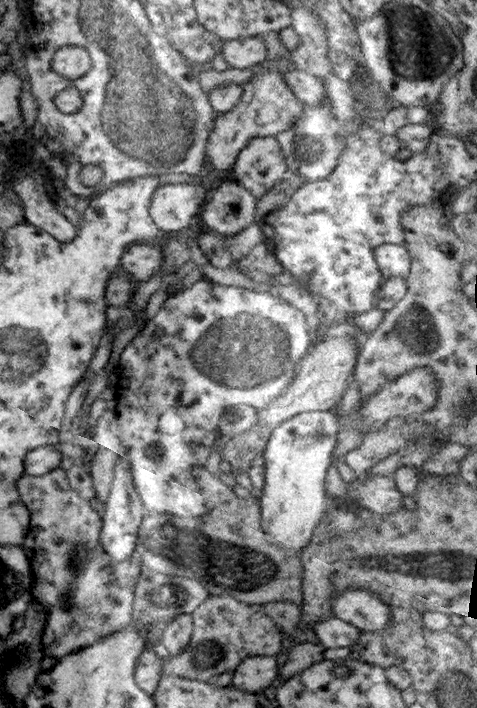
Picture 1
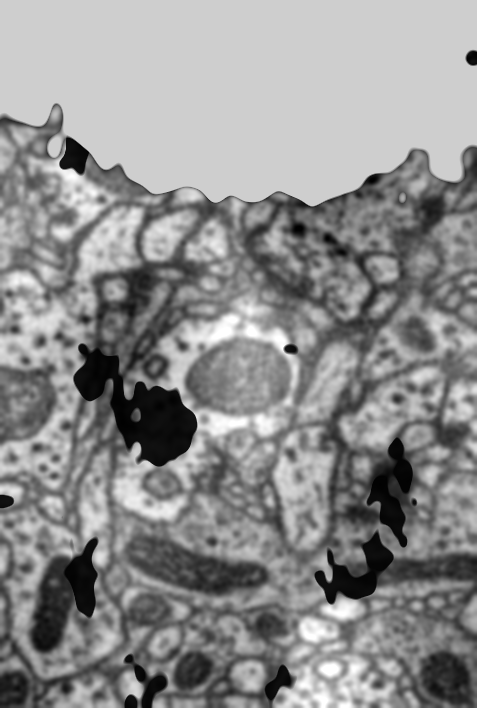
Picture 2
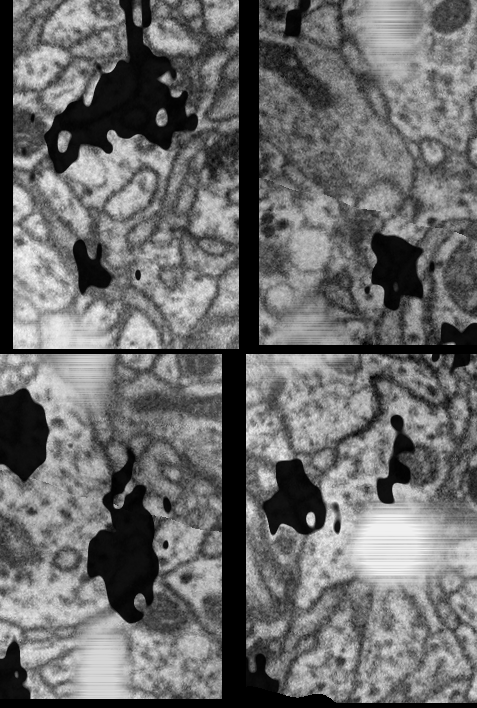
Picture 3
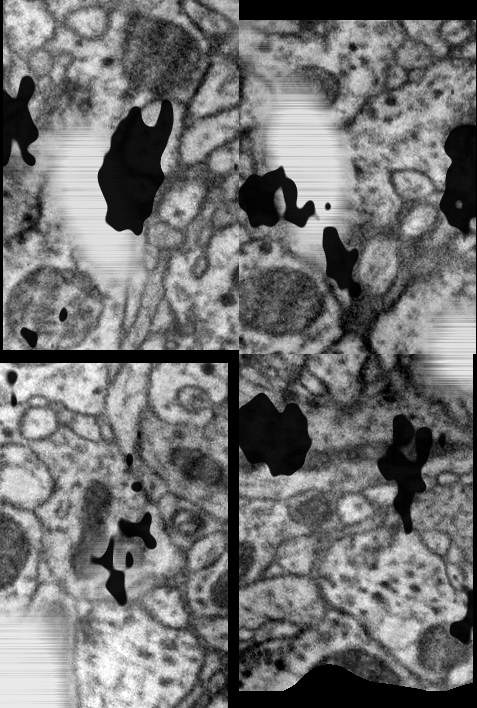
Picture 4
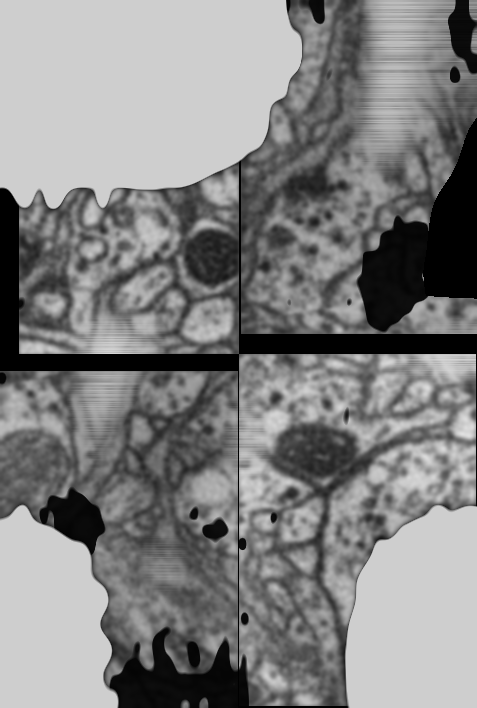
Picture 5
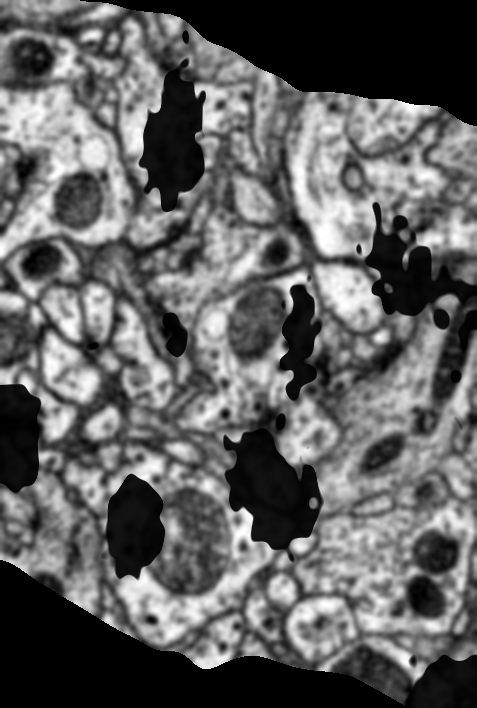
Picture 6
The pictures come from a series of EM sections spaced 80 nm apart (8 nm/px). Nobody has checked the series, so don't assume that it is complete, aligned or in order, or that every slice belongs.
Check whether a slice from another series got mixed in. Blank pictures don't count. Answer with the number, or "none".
none

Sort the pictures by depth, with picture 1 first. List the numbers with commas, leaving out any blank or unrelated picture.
1, 2, 4, 6, 3, 5

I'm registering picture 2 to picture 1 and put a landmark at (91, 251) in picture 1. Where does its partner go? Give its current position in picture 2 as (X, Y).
(79, 291)

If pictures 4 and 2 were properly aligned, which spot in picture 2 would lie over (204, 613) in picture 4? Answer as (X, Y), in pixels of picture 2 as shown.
(161, 698)

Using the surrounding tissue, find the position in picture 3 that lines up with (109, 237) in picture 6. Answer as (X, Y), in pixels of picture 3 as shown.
(446, 427)

